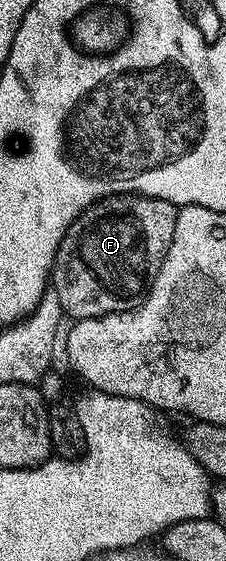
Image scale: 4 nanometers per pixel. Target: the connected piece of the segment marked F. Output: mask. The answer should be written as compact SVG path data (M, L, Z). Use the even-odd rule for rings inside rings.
M111 194L81 212L59 242L50 277L64 315L78 320L136 310L161 272L178 215L169 200L144 194Z

